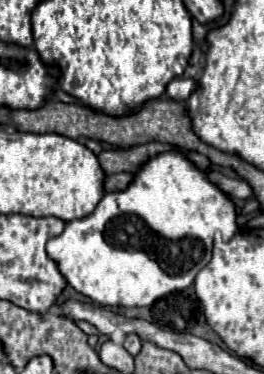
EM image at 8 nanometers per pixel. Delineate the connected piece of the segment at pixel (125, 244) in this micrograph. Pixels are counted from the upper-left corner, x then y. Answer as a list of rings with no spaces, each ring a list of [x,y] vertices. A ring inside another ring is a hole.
[[[173,148],[147,158],[133,174],[129,186],[121,192],[105,194],[89,216],[67,222],[63,234],[47,242],[47,254],[59,264],[69,286],[93,302],[101,306],[151,306],[171,292],[189,288],[195,282],[195,274],[211,260],[215,234],[221,234],[223,242],[229,242],[237,230],[235,204],[227,192],[211,182],[207,172],[191,162],[185,152]],[[145,228],[147,248],[137,250],[137,230]]]

